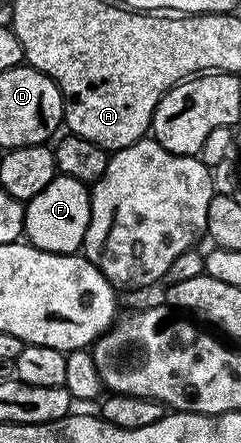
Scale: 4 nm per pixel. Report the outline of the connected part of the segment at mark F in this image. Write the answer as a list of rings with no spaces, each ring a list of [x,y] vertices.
[[[55,176],[54,181],[48,183],[44,191],[40,191],[40,195],[25,202],[25,207],[24,237],[29,244],[49,253],[78,253],[82,249],[82,240],[88,231],[88,219],[90,218],[90,189],[87,185],[71,177]]]

